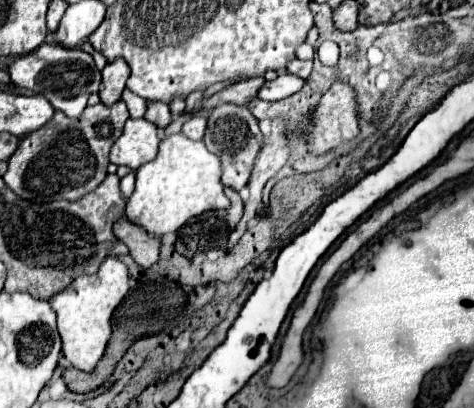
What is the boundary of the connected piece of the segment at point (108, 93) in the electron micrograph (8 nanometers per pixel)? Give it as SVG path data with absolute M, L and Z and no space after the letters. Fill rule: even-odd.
M119 58L103 68L103 80L99 88L101 102L105 106L111 106L113 102L121 100L121 92L125 90L125 82L129 78L129 66Z

